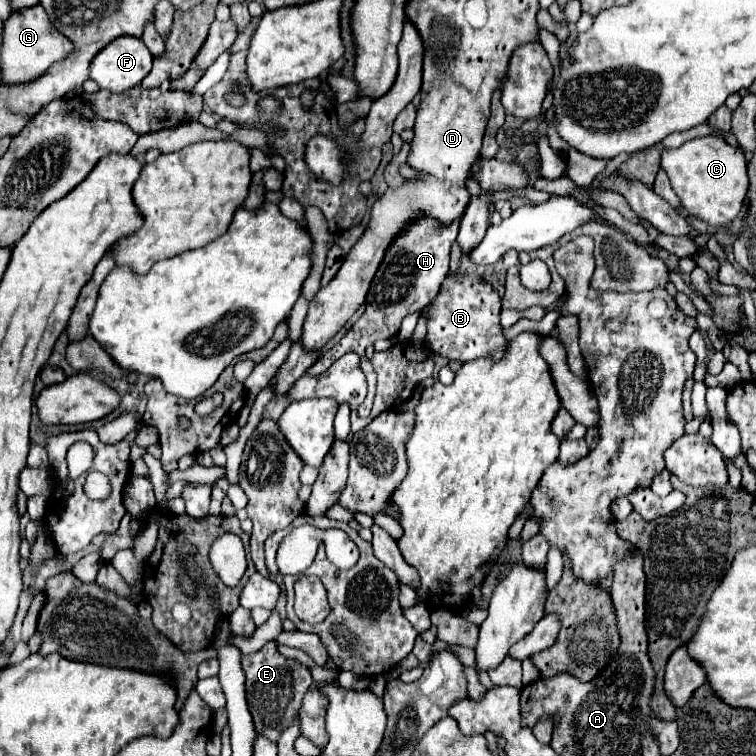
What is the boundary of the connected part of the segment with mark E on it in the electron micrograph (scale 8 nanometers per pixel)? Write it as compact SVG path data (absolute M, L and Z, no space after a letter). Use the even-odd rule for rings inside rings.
M268 642L256 654L244 656L242 658L242 670L246 674L246 698L248 698L250 714L254 718L254 728L258 734L276 742L280 738L282 730L292 724L294 714L302 706L302 698L312 684L310 670L296 660L284 658L276 650L274 642Z

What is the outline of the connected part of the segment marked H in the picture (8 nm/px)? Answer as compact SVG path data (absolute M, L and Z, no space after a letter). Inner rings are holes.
M420 218L410 228L398 236L392 246L388 248L366 298L366 310L360 316L360 320L344 334L344 338L326 354L320 356L320 360L306 370L308 376L318 376L326 368L330 368L342 354L356 352L364 356L364 350L368 344L374 344L380 338L392 338L398 334L402 320L412 314L424 310L432 298L438 294L442 280L448 274L448 262L450 262L450 246L456 240L460 222L452 222L450 226L440 226L432 218Z

